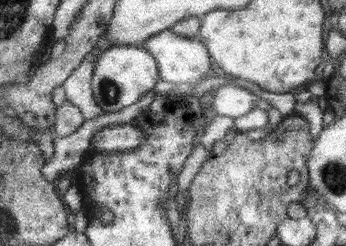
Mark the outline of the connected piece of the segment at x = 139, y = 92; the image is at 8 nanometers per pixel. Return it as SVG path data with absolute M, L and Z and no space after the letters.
M110 45L96 60L94 70L92 88L95 101L107 113L118 112L137 103L145 93L153 91L157 81L162 79L156 57L144 46Z

